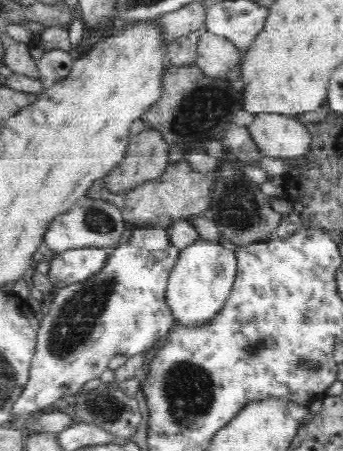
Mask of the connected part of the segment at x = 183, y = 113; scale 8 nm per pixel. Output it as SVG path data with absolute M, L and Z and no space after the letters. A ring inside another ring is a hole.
M170 66L165 70L161 81L162 94L161 97L149 108L141 117L145 124L148 124L150 129L156 129L156 131L164 137L164 140L171 145L171 143L175 143L175 145L191 145L193 141L201 141L201 139L213 139L217 133L221 133L223 129L227 129L229 127L229 123L233 123L233 117L239 113L242 109L242 91L244 91L244 86L241 89L235 89L231 85L231 83L224 77L224 75L220 77L207 77L198 67L193 66L181 66L175 67Z

